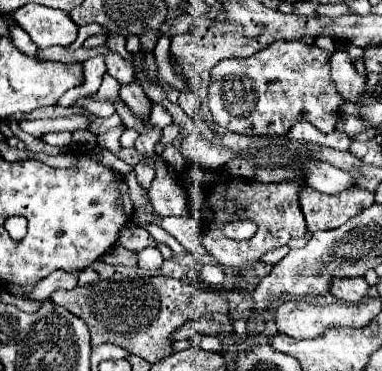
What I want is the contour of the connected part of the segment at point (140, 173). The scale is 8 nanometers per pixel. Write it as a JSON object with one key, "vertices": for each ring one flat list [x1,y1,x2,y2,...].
{"vertices":[[140,164,140,166,134,168,134,174,136,174,136,180,138,180,140,188,148,194,148,188,150,188,150,184,154,180,154,170,150,166,146,166,146,164]]}

